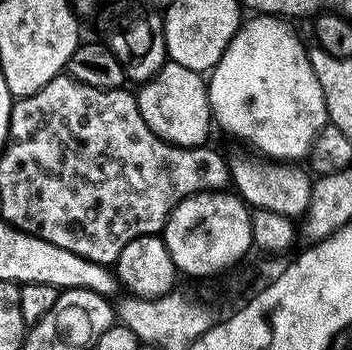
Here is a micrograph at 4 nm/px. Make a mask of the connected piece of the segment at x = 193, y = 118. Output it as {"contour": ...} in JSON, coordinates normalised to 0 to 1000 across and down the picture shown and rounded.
{"contour":[[[477,174],[389,260],[401,334],[474,409],[497,409],[506,420],[574,420],[591,406],[599,363],[605,374],[588,243],[591,229],[568,206]]]}

